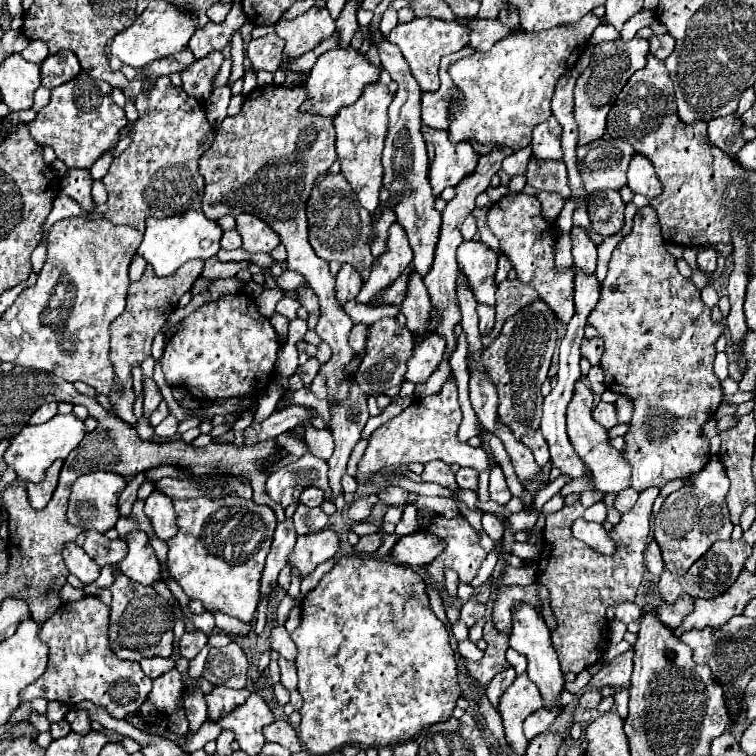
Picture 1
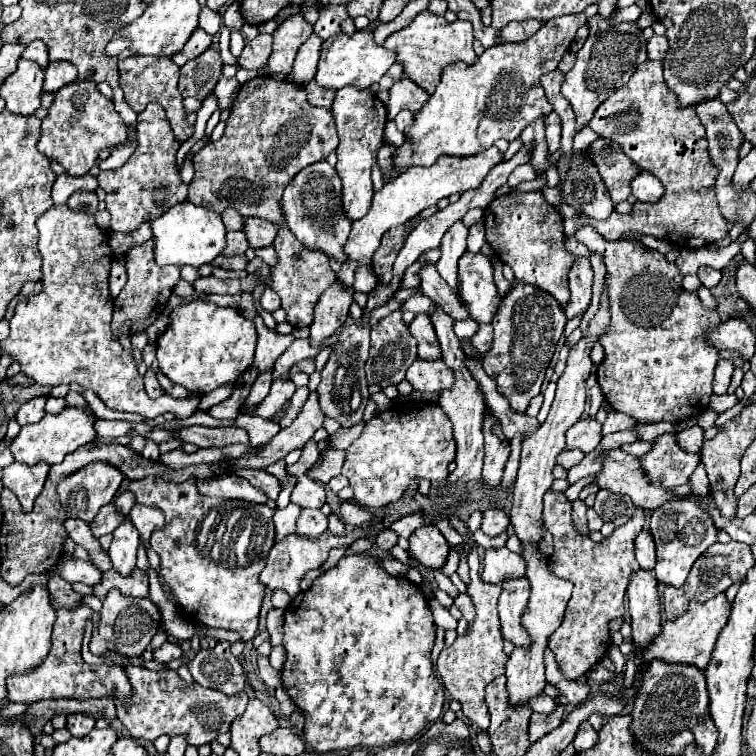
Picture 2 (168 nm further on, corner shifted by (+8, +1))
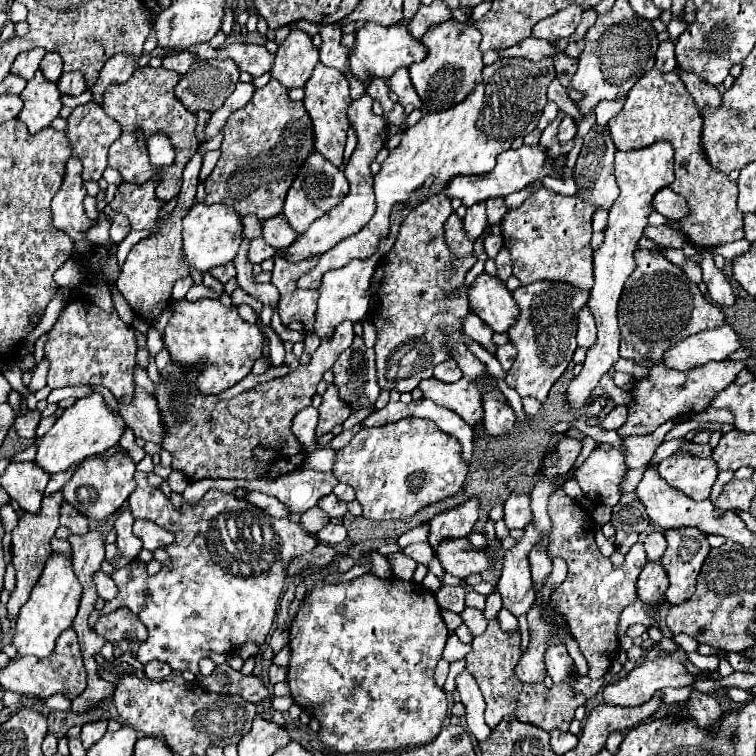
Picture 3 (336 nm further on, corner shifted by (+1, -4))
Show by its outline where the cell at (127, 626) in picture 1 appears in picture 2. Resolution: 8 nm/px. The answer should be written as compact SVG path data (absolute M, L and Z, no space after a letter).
M110 589L108 597L104 599L104 607L102 607L100 615L102 615L100 625L90 641L90 651L94 655L100 655L108 649L116 649L128 657L142 655L146 651L146 647L150 645L152 637L160 629L160 611L148 597L122 595L118 589Z

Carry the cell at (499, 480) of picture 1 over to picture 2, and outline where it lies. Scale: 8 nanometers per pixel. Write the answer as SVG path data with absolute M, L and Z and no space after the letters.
M484 421L484 445L486 445L486 455L484 455L484 471L482 471L482 477L486 481L486 485L490 487L496 487L500 485L500 479L502 479L502 471L504 471L504 465L508 461L508 455L510 455L510 449L504 449L504 445L500 445L500 439L490 433L490 427L492 427L492 421Z

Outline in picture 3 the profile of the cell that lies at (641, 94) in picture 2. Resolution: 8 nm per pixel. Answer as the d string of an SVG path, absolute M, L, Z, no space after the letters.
M653 68L643 74L639 82L629 90L623 110L613 120L609 120L607 128L613 136L617 150L647 148L659 140L669 140L673 144L675 182L671 190L683 196L691 208L691 214L679 222L679 228L691 244L707 250L723 242L741 240L745 236L745 230L743 214L737 210L737 184L731 182L725 174L711 170L711 166L707 166L707 158L703 158L703 150L699 150L701 124L703 120L699 116L699 110L691 94L687 94L683 82L679 82L679 74L663 74Z

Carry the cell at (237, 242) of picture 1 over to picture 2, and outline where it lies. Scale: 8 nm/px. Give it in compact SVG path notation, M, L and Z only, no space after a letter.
M232 231L226 235L226 247L222 251L224 257L234 257L234 255L244 255L248 249L248 241L242 231Z

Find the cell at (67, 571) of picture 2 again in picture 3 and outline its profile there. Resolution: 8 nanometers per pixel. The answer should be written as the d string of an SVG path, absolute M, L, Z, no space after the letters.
M97 570L95 576L93 576L93 580L95 580L95 586L97 586L99 598L103 598L103 600L107 602L107 600L113 600L113 598L117 596L117 586L115 586L115 582L113 582L103 570Z

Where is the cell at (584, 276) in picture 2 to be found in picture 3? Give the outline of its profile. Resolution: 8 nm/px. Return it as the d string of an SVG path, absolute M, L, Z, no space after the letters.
M587 308L581 310L579 314L579 332L577 332L577 344L583 350L589 350L597 340L597 330L595 330L595 320L591 318L591 312Z

